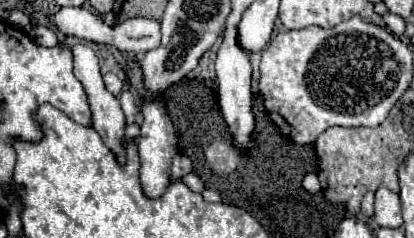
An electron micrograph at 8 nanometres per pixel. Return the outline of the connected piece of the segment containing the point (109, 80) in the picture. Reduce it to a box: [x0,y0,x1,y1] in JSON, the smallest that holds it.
[103,73,123,97]

